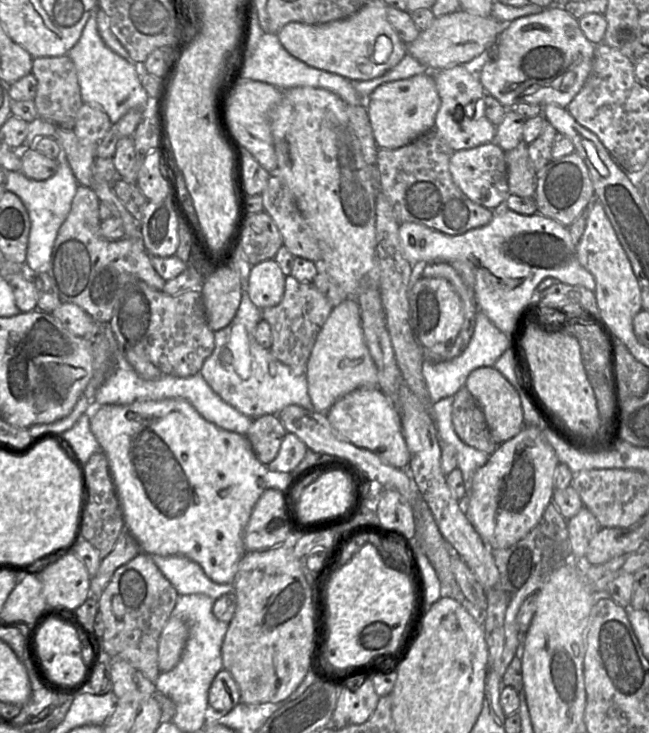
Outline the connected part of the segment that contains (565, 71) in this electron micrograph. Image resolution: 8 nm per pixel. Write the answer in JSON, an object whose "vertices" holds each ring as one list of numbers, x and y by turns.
{"vertices":[[549,6,540,13,523,16,507,23,478,67,478,79,486,93,506,109,519,103,544,106,554,104,566,108,583,87,593,65,595,45,580,29,579,22,561,6]]}

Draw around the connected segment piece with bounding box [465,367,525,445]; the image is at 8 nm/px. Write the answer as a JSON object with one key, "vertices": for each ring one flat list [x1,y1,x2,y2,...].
{"vertices":[[480,367,472,371,467,378,465,387,483,411,490,434,498,445,513,438,523,429,525,422,520,395,494,367]]}

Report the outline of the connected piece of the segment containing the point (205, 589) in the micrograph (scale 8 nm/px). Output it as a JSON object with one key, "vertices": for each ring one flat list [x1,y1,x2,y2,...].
{"vertices":[[151,555,151,559,178,595,204,594,216,600,225,594,234,593,232,583,213,582,199,564,185,556]]}

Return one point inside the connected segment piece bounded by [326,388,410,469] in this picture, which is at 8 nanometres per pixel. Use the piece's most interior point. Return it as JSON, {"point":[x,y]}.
{"point":[366,417]}

